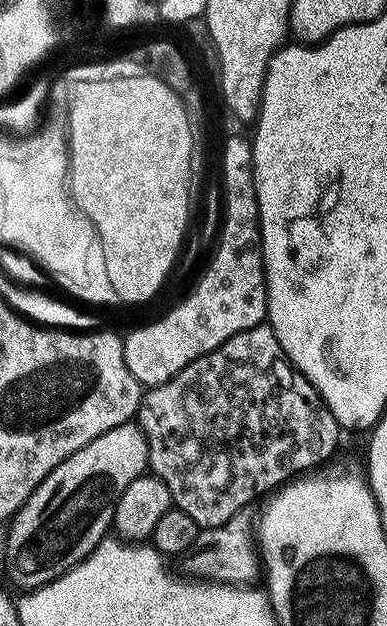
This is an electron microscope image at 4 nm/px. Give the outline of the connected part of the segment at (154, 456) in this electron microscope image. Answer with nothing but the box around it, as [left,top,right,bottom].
[135,324,343,528]

